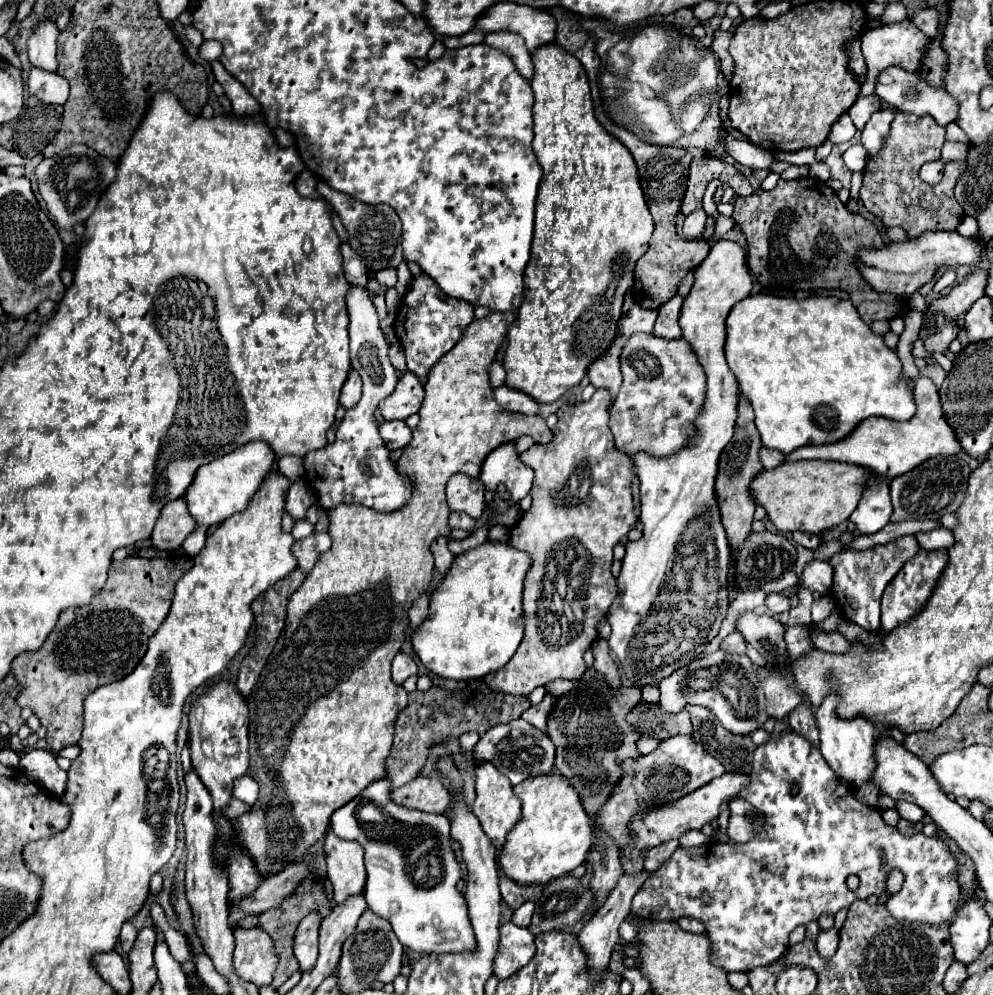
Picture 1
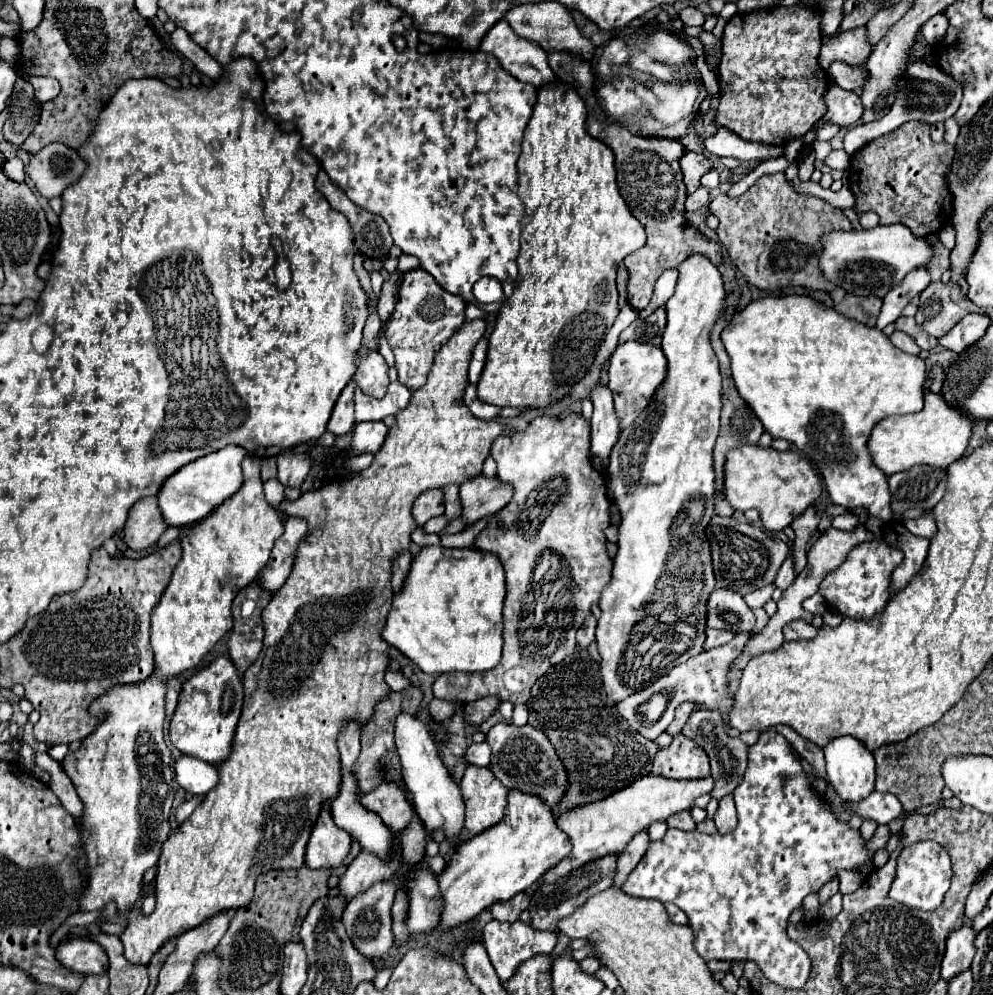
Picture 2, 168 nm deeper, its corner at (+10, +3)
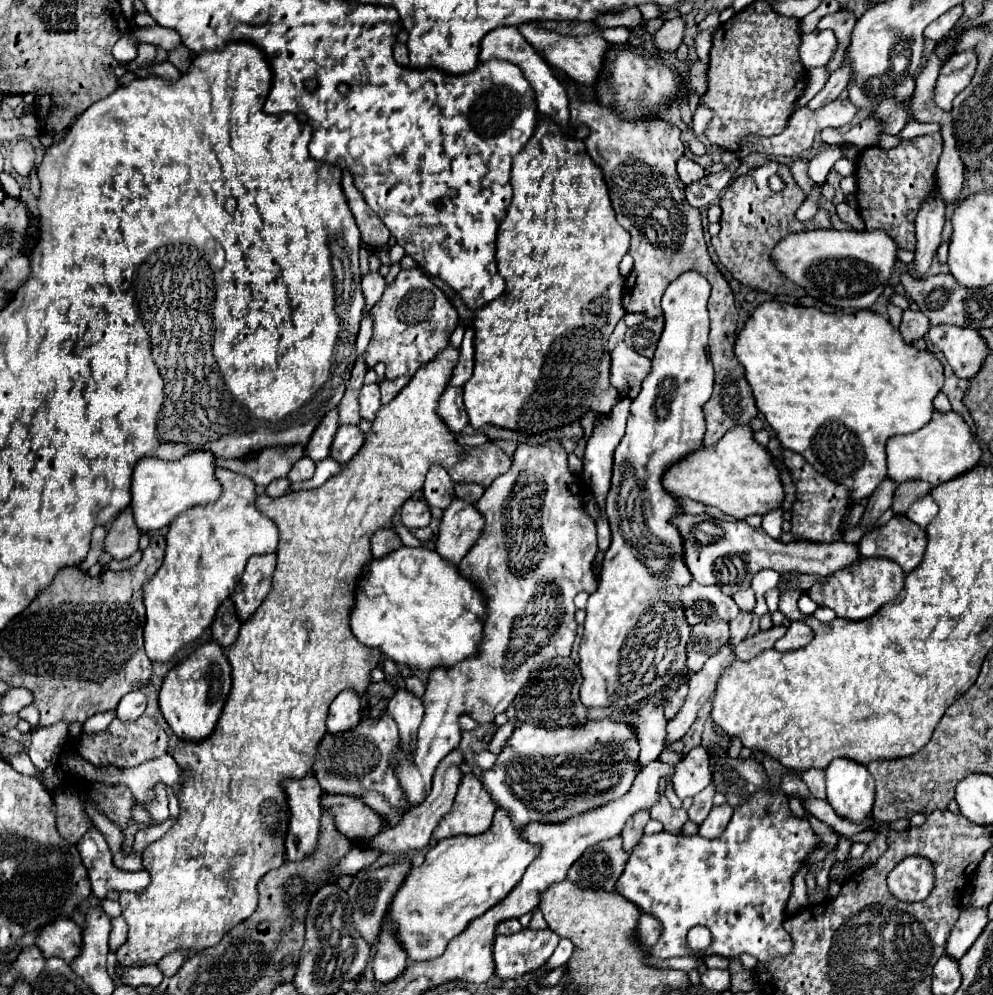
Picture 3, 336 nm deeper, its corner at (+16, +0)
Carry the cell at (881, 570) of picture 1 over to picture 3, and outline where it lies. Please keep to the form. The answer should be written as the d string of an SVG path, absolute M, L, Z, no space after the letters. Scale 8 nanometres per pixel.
M858 558L856 564L850 564L840 572L832 572L826 580L828 584L816 584L816 588L810 588L808 596L818 606L828 606L838 618L846 620L864 620L872 616L882 604L894 600L894 596L904 588L904 572L890 558Z

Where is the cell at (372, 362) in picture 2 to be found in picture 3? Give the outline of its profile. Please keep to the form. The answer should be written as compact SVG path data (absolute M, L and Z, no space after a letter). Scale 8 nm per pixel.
M378 384L362 386L359 394L360 415L362 419L373 421L380 410L380 388Z

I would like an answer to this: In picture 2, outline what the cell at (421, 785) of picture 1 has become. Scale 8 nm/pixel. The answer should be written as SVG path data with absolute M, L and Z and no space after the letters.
M378 785L370 793L360 795L360 803L364 809L380 815L382 823L398 833L412 817L412 805L406 799L406 791L398 789L398 785Z

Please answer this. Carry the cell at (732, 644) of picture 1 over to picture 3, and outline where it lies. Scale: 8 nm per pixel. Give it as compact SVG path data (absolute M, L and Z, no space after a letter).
M700 622L692 628L688 642L688 668L698 672L708 656L716 652L722 644L728 642L728 624L726 622Z

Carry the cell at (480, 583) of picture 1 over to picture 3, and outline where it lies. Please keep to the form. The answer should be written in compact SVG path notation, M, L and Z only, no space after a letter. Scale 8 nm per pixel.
M400 546L396 552L380 560L372 560L372 564L366 568L360 580L360 588L356 590L356 606L350 618L350 626L354 636L364 646L384 650L384 654L394 662L418 670L452 668L462 660L480 654L486 620L486 604L482 598L484 592L480 592L480 588L476 588L472 580L460 576L458 566L440 558L438 552Z

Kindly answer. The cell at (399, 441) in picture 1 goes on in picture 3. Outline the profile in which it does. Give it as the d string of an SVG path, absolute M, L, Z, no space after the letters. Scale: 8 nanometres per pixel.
M340 426L334 436L330 456L340 464L348 464L348 460L352 460L362 446L364 446L364 432L358 426Z

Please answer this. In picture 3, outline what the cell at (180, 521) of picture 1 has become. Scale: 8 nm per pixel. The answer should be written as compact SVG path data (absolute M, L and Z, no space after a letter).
M128 506L124 512L116 516L112 528L108 530L106 552L112 554L114 560L130 558L138 550L138 540L140 540L140 530L136 528L132 508Z

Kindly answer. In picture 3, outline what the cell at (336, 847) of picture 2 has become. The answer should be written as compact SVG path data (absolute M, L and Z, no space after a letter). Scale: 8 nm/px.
M314 776L284 782L292 820L286 836L286 856L290 862L300 862L316 852L320 838L320 798L322 788Z

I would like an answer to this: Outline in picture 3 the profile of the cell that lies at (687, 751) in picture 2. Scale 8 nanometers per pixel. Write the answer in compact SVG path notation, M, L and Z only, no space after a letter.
M696 746L688 754L682 754L682 758L674 764L672 786L680 800L688 796L690 798L696 796L710 782L712 782L712 774L708 764L708 752L702 746Z

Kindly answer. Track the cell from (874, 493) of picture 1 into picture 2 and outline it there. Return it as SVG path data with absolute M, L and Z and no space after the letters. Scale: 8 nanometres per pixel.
M804 294L752 301L724 327L722 343L730 355L732 377L742 399L748 401L774 439L786 439L810 455L824 479L830 501L846 509L866 507L872 517L884 523L890 521L888 479L874 465L868 439L878 421L890 415L922 411L924 383L928 379L926 361L894 347L880 329L846 319Z

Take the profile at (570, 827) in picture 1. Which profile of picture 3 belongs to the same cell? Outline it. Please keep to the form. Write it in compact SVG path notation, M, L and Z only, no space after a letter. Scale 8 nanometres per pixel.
M504 808L496 810L494 824L488 832L440 840L426 854L424 864L408 872L388 906L408 958L414 962L438 958L446 944L458 936L470 920L482 916L512 892L538 854L540 846L522 838L522 830L514 826Z

